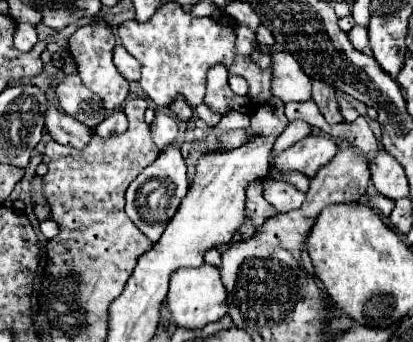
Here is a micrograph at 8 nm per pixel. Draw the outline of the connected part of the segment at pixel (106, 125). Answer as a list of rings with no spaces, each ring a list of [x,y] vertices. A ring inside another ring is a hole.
[[[117,109],[105,121],[101,121],[97,125],[95,133],[101,135],[101,137],[113,137],[113,135],[125,133],[125,129],[127,129],[127,117],[125,117],[125,113],[121,109]]]

